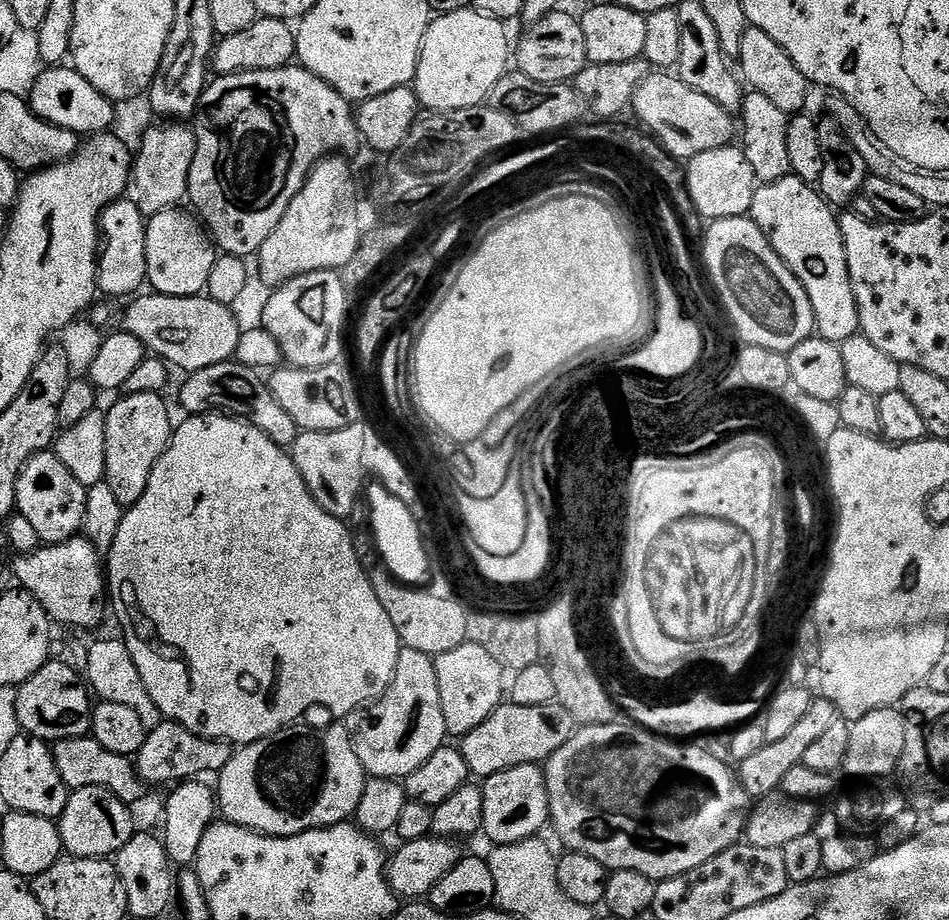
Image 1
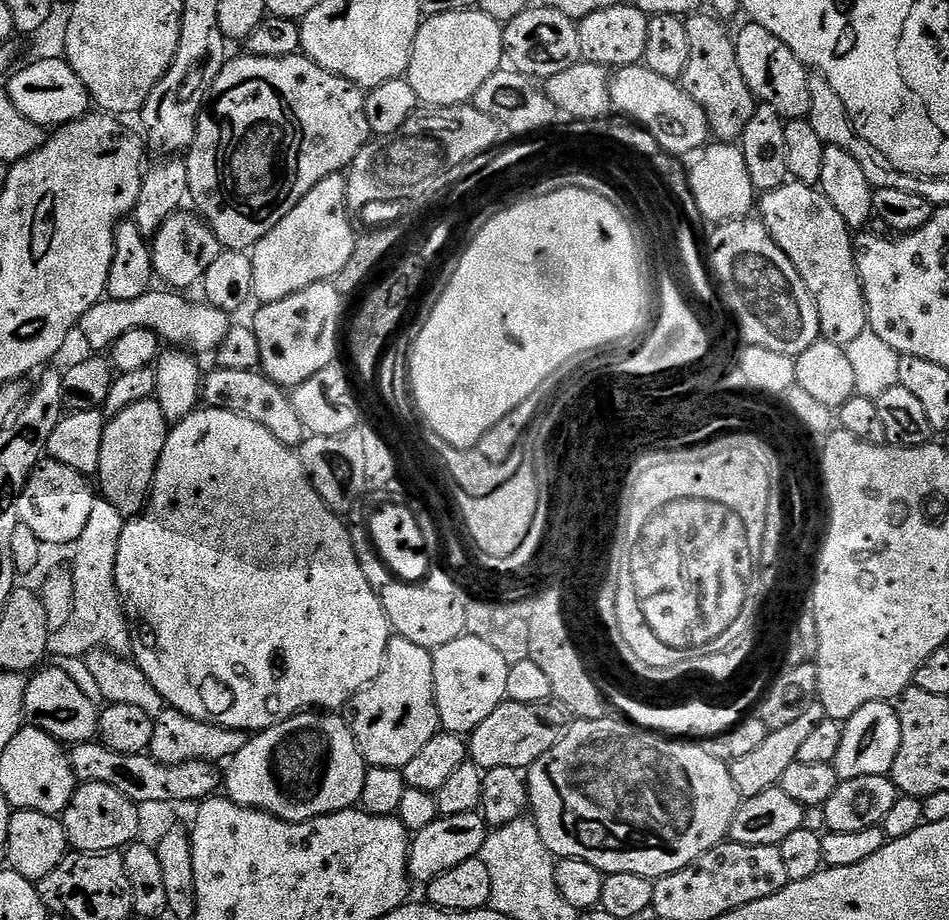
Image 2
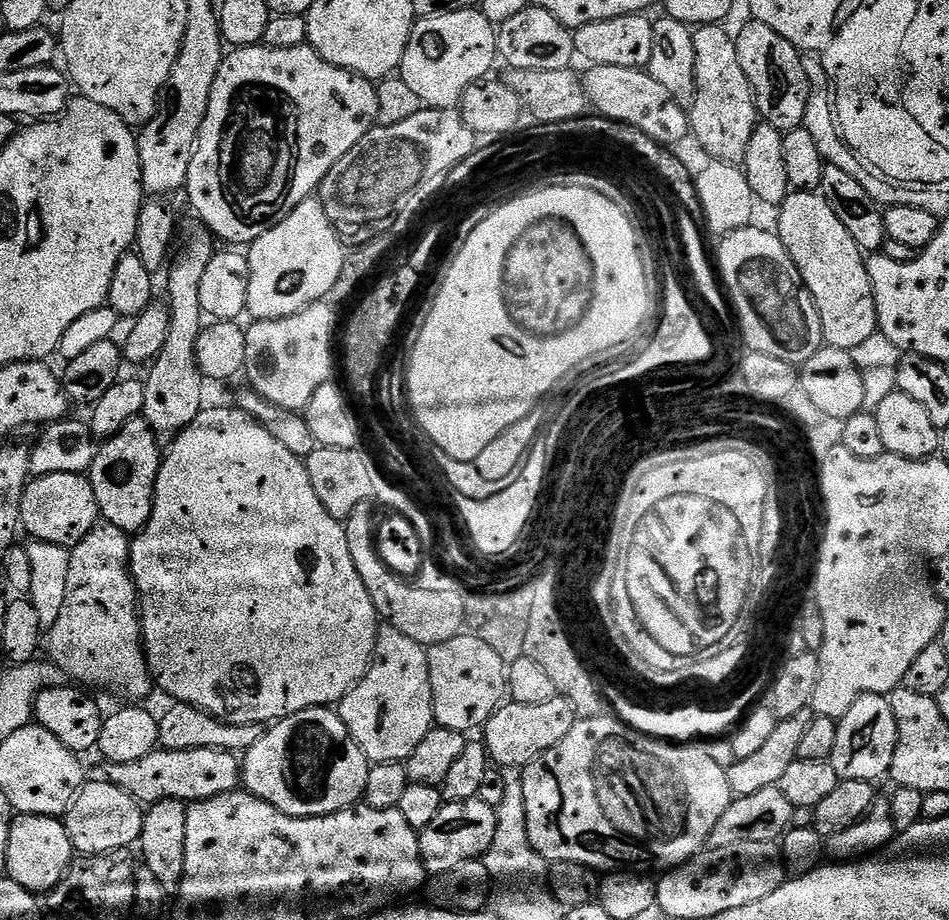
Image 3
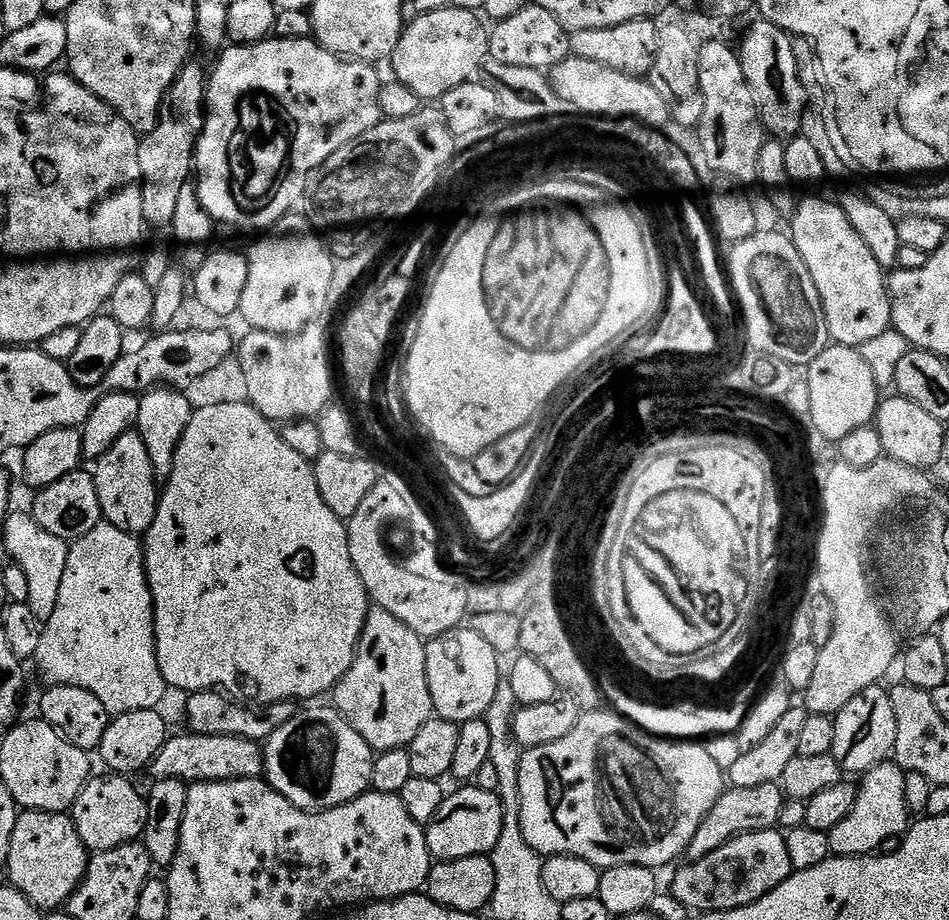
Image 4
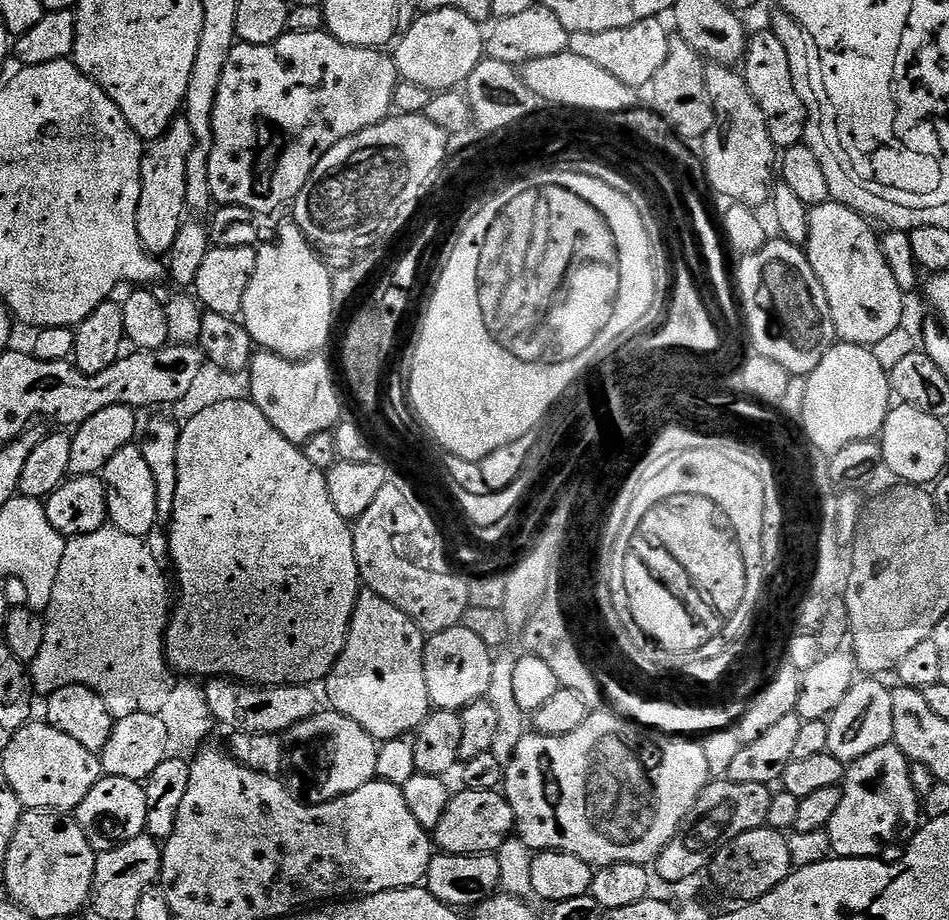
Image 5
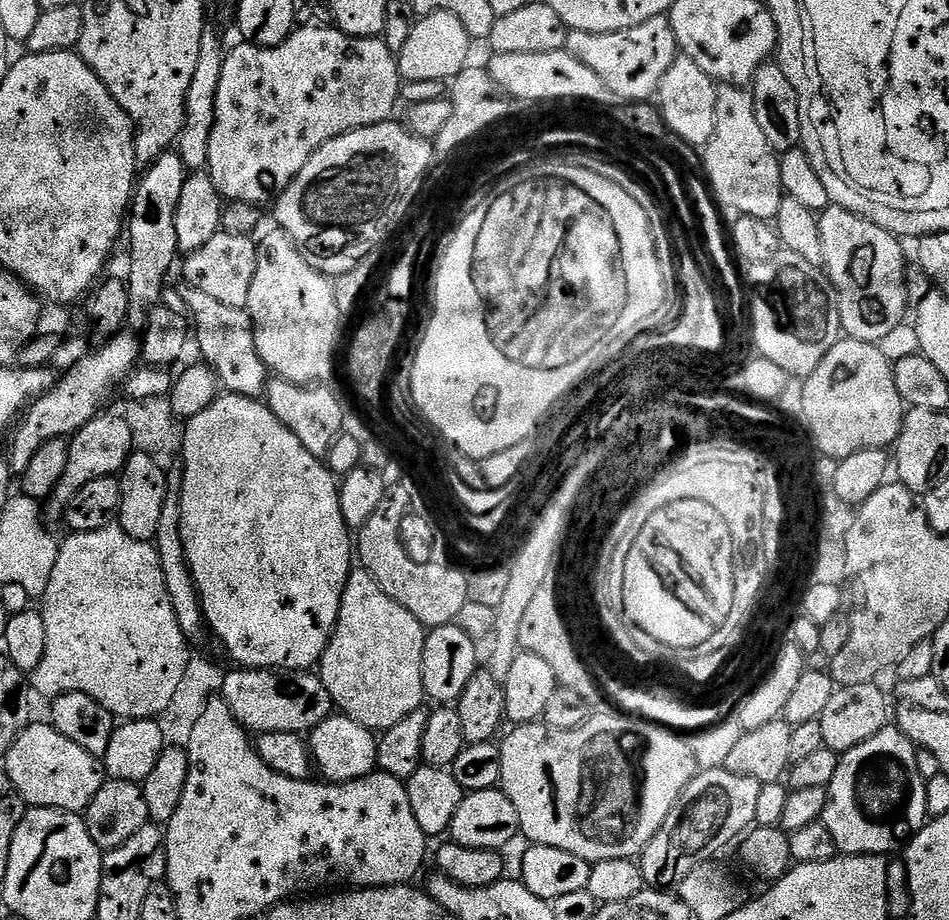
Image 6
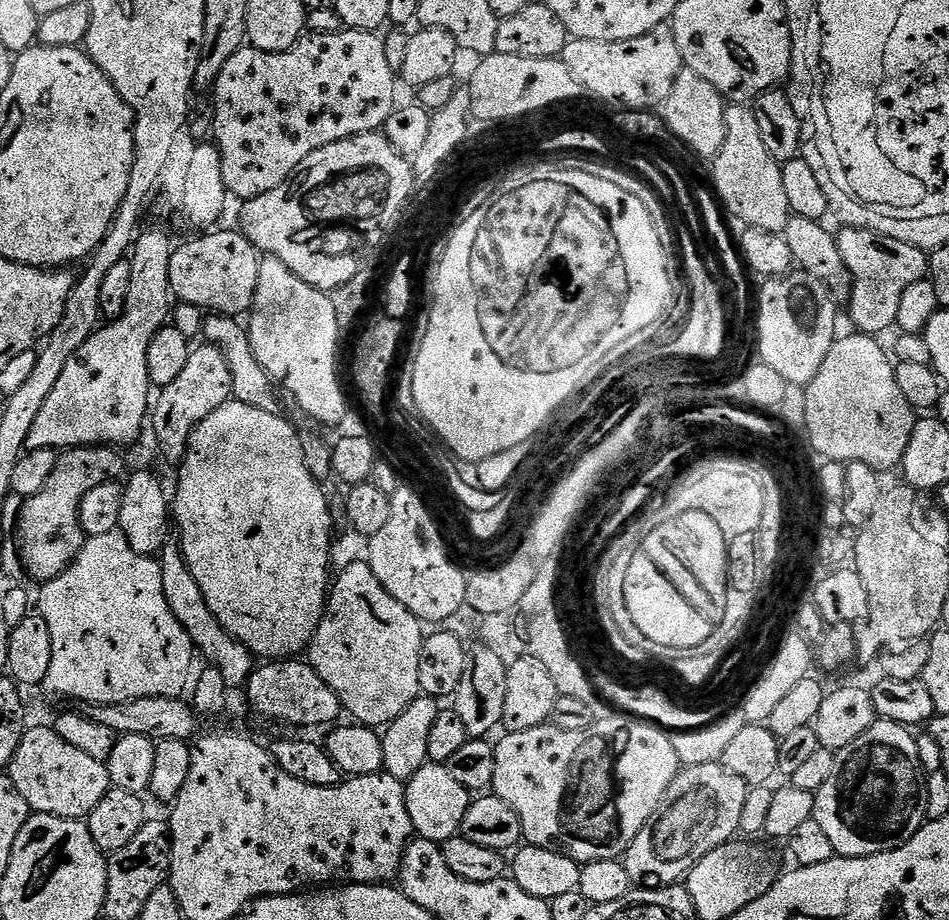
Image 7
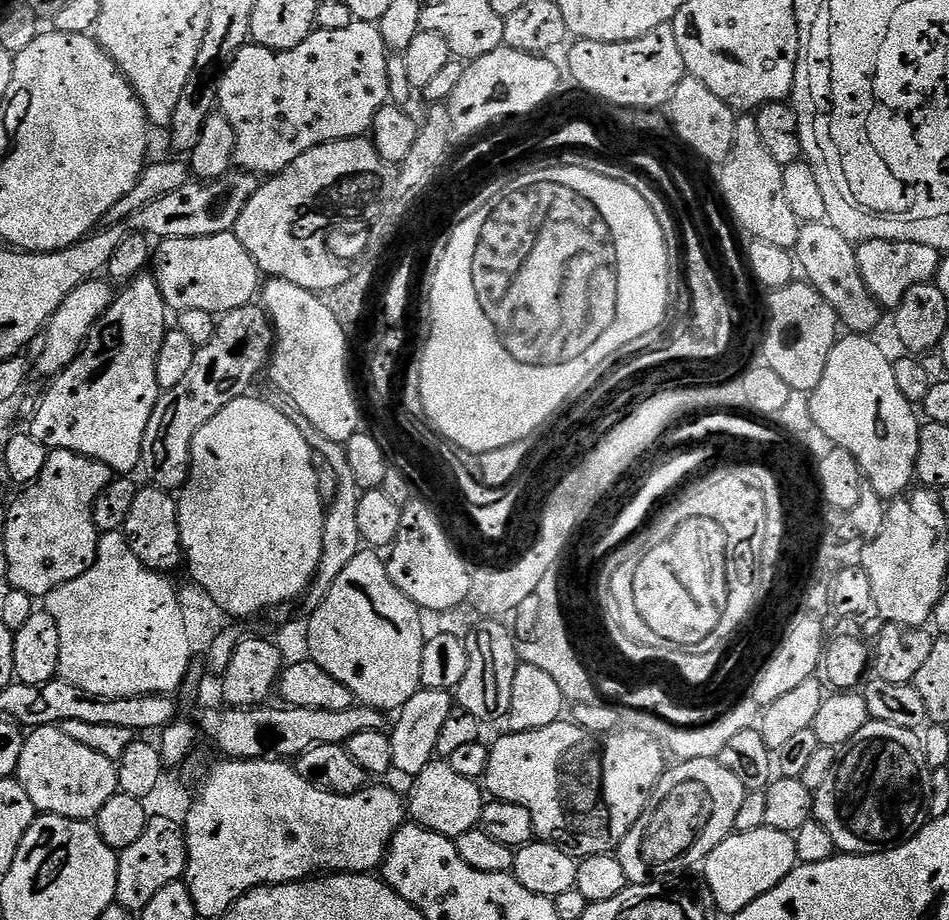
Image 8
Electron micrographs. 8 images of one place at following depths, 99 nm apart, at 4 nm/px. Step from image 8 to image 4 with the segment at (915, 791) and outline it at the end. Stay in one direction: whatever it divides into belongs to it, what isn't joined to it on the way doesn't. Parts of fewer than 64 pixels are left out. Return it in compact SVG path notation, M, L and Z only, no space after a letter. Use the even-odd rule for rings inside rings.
M895 762L879 764L863 773L861 780L864 781L859 781L854 810L850 810L850 814L846 814L846 818L828 833L832 856L871 856L879 853L883 849L880 847L891 836L903 837L910 827L904 774L904 769Z

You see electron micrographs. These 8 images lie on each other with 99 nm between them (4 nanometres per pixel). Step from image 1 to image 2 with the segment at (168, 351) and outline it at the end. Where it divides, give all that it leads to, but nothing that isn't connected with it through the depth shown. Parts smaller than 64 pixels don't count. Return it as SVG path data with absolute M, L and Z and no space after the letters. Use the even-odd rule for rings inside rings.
M158 288L149 290L146 294L139 298L124 299L124 300L109 300L107 298L96 303L82 316L78 321L78 329L84 334L87 341L94 352L109 351L112 345L116 344L118 338L122 334L126 334L129 330L148 329L159 336L161 341L172 343L169 345L178 348L187 348L189 351L201 354L200 352L217 351L225 340L226 334L232 327L231 317L229 313L220 311L216 307L206 302L190 302L186 300L181 293L164 290L162 292Z

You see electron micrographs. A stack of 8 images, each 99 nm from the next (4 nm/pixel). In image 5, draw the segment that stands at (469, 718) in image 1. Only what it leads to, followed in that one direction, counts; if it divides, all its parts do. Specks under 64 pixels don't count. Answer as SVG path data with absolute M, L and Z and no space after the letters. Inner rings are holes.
M463 626L450 630L431 633L424 646L424 673L426 674L426 694L428 703L433 709L441 708L451 712L460 712L466 706L485 699L490 690L492 677L493 649L488 649L489 641L480 632L475 632Z

